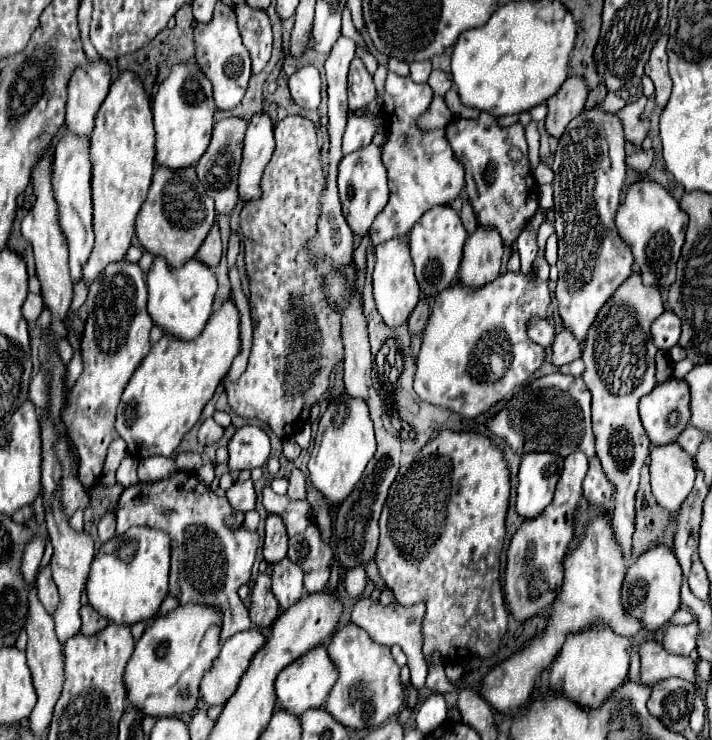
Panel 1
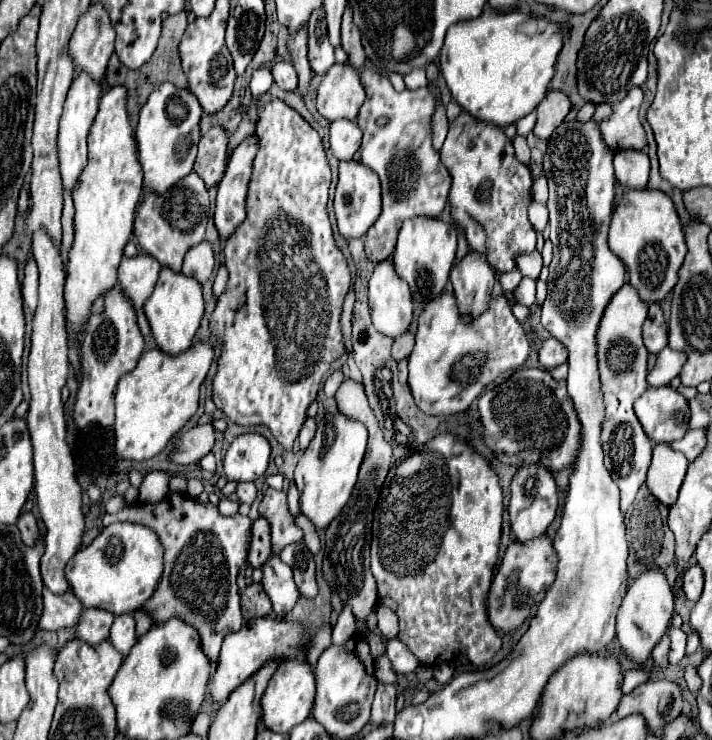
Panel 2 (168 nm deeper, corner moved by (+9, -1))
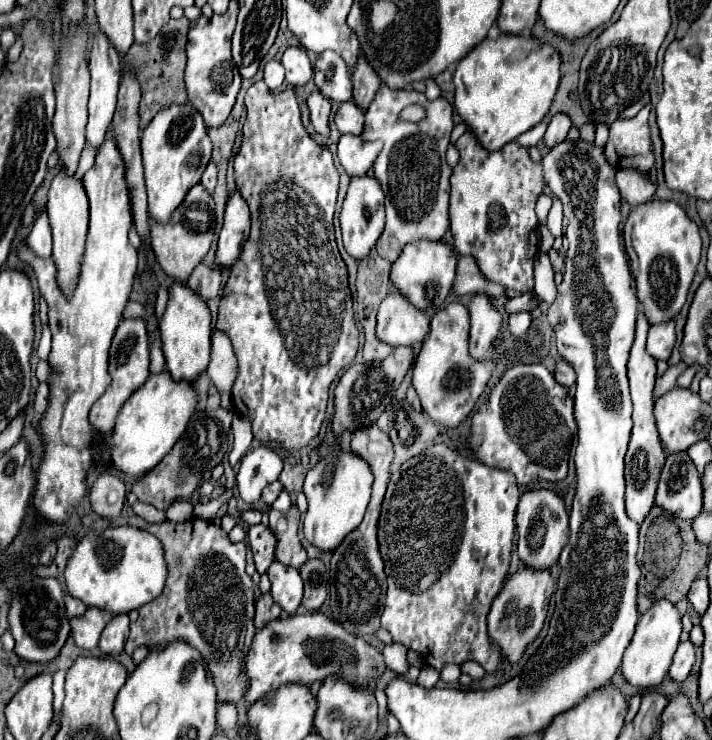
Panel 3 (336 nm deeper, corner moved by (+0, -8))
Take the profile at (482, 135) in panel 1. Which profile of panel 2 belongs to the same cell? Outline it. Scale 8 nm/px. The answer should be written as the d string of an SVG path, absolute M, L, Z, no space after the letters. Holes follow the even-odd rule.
M466 111L456 121L450 123L448 137L440 149L440 159L452 175L452 189L448 195L450 207L452 207L452 219L464 231L470 249L486 255L486 259L490 261L496 273L512 271L516 267L516 257L520 253L534 251L536 247L536 231L532 229L526 217L526 209L532 203L530 169L516 159L514 145L504 135L502 129L488 125L484 121L478 121Z

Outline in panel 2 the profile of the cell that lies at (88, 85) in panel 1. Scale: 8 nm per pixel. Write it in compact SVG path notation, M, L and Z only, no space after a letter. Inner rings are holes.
M90 5L72 35L70 55L78 71L90 73L94 79L104 77L110 55L114 53L114 27L102 5Z

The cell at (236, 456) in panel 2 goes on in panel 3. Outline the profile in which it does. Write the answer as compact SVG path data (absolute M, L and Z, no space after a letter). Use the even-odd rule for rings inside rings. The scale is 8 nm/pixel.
M259 446L251 452L247 452L241 460L239 472L237 472L237 488L239 496L245 502L255 502L261 496L261 490L275 482L283 470L283 460L279 454L267 446Z

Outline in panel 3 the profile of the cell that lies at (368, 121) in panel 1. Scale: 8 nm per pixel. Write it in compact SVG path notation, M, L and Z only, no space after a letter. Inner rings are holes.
M343 134L337 158L349 176L363 176L379 154L379 142L365 142L361 136Z

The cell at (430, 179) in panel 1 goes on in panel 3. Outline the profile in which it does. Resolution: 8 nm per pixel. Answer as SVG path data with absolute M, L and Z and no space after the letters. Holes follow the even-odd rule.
M381 84L375 100L371 102L371 106L365 112L365 130L361 134L361 138L365 140L381 140L383 142L383 150L379 152L373 170L375 170L375 178L381 182L383 192L385 192L385 210L387 210L387 224L385 230L381 234L381 238L377 240L377 254L385 260L389 260L391 264L399 258L401 250L405 244L409 242L417 242L417 240L441 240L443 234L449 228L449 178L451 178L451 168L445 162L445 150L449 146L449 136L453 130L453 108L445 98L437 98L437 100L429 100L423 92L415 92L415 90L391 90L387 88L387 84ZM409 104L419 104L427 110L427 118L419 124L397 124L397 116L399 112L409 106Z

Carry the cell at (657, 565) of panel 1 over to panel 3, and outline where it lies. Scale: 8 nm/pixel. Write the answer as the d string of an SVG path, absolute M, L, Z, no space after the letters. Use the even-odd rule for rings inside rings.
M665 598L653 602L653 606L639 618L635 636L625 650L623 664L621 664L625 680L637 688L657 686L665 678L665 674L671 666L673 654L679 644L679 636L681 636L681 614L679 614L677 606Z

